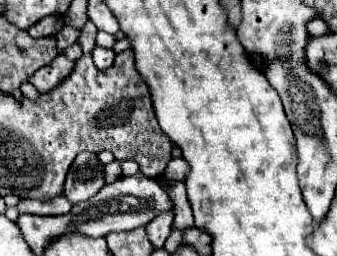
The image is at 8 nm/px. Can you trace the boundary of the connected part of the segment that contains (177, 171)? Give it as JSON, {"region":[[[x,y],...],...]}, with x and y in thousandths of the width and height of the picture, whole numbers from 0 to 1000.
{"region":[[[510,617],[499,633],[499,648],[493,648],[487,688],[499,703],[534,703],[534,711],[546,711],[552,688],[558,688],[558,664],[564,664],[564,648],[558,648],[558,633],[546,617]]]}

